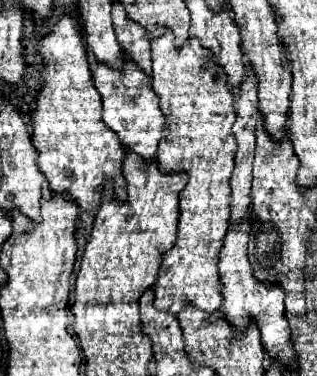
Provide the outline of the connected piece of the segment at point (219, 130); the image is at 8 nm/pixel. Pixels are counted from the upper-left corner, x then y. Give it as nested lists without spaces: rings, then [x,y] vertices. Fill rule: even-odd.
[[[163,29],[163,33],[155,39],[151,39],[151,61],[153,61],[153,91],[159,95],[159,107],[167,119],[165,129],[163,129],[163,139],[159,143],[159,151],[157,151],[157,159],[159,159],[159,167],[163,171],[187,171],[189,173],[189,181],[185,185],[185,189],[179,195],[179,227],[177,227],[177,243],[173,245],[173,249],[169,249],[163,255],[163,263],[159,269],[159,281],[155,283],[155,307],[157,309],[171,309],[175,305],[181,305],[183,301],[193,303],[195,307],[213,313],[219,311],[223,305],[223,297],[221,297],[221,281],[219,281],[219,251],[223,247],[223,239],[225,233],[229,229],[229,217],[231,217],[231,187],[229,187],[229,179],[233,173],[233,165],[235,165],[235,137],[233,137],[233,123],[235,123],[235,109],[233,109],[233,101],[235,101],[235,93],[231,89],[231,85],[227,85],[227,73],[223,73],[223,69],[219,69],[219,65],[215,65],[215,55],[211,55],[211,49],[203,49],[203,45],[199,45],[199,39],[189,37],[181,47],[175,45],[175,35],[171,33],[171,29]]]

